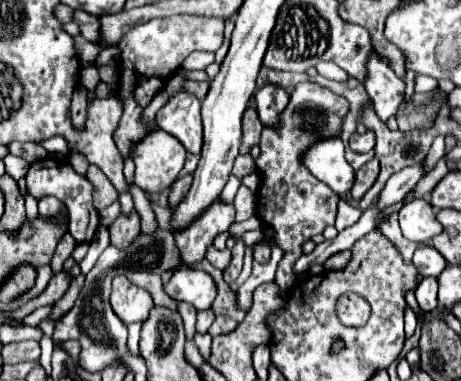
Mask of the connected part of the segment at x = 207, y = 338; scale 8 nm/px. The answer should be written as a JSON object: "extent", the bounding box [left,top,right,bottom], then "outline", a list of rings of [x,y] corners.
{"extent":[194,334,212,360],"outline":[[[196,334],[194,336],[194,344],[198,346],[200,354],[204,360],[210,358],[210,346],[212,346],[212,336],[210,334]]]}

